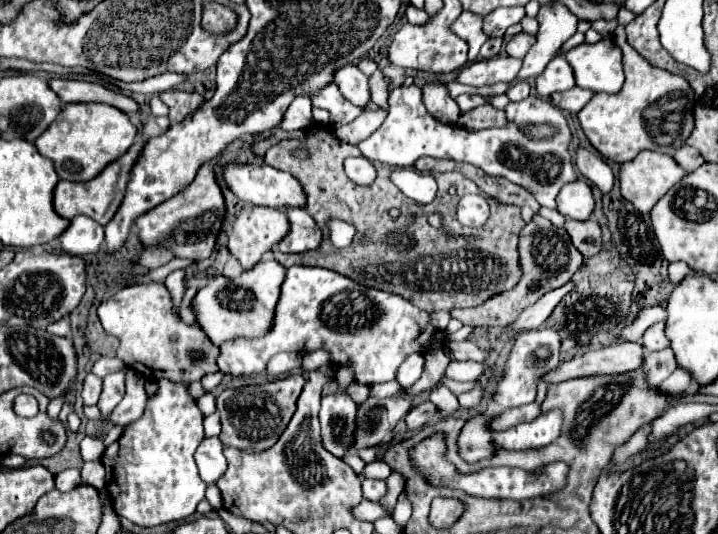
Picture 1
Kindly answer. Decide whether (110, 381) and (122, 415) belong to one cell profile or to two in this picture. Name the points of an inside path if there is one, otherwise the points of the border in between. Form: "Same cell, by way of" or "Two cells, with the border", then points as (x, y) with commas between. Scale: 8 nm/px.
Two cells, with the border (110, 422), (110, 413), (113, 412), (113, 410), (119, 405), (119, 402), (121, 402), (122, 397), (125, 395), (126, 392), (125, 370)

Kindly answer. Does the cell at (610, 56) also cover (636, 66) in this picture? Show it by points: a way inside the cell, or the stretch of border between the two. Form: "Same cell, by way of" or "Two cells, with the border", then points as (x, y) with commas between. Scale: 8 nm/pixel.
Two cells, with the border (594, 93), (617, 93), (619, 92), (619, 90), (621, 90), (625, 81), (622, 67), (622, 52), (621, 49), (614, 43), (612, 37)

